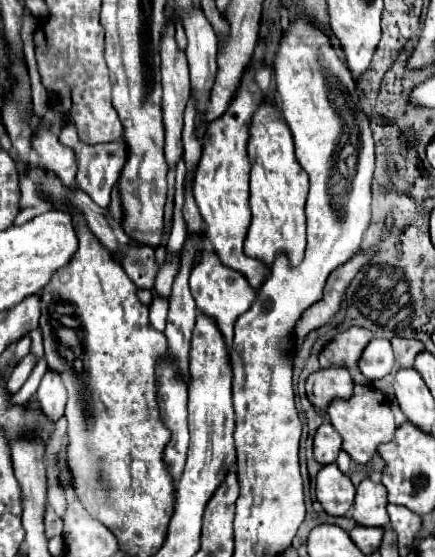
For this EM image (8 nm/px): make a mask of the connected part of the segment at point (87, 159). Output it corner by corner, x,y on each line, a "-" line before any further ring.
66,126
60,130
60,142
64,146
70,146
74,152
76,152
76,158
78,158
78,186
80,190
84,190
98,206
102,208
108,208
110,206
110,198
112,198
112,188
126,164
126,158
128,158
128,152
126,152
126,142
124,140
118,140
118,142
106,142
106,144
96,144
96,146
88,146
88,144
82,144
78,140
78,134
74,130
74,126

